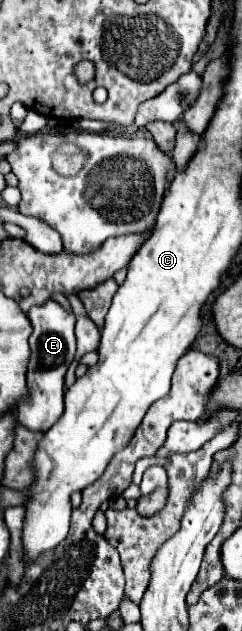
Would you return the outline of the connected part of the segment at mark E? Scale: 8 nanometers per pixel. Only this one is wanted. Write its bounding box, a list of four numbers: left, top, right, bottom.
[18,301,76,431]

